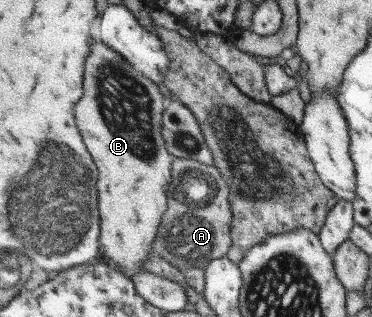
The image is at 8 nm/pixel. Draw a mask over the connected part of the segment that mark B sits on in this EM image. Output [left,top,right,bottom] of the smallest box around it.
[78,40,176,278]

